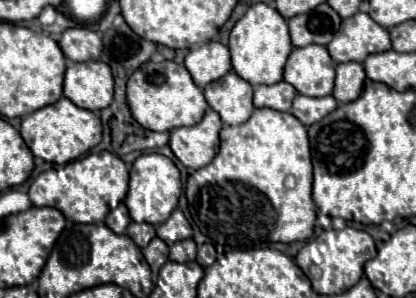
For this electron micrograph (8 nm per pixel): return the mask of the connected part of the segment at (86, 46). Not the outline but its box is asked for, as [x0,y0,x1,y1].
[58,27,102,61]

